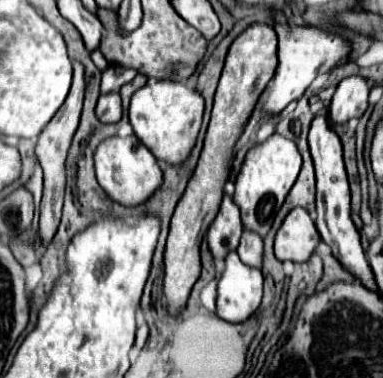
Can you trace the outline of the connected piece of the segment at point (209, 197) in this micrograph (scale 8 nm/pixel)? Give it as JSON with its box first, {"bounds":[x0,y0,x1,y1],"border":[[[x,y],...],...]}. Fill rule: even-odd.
{"bounds":[164,25,278,313],"border":[[[250,25],[236,41],[232,43],[226,65],[214,95],[214,109],[212,109],[212,119],[206,131],[204,147],[200,161],[196,165],[196,171],[192,179],[188,181],[188,187],[182,195],[182,199],[176,205],[172,223],[170,223],[170,233],[168,233],[168,243],[166,243],[166,253],[164,253],[164,295],[168,301],[170,313],[180,313],[184,309],[184,303],[190,295],[192,285],[200,277],[200,241],[214,221],[222,195],[224,195],[224,183],[230,177],[230,163],[234,159],[234,149],[238,139],[242,137],[246,123],[252,115],[252,109],[264,91],[266,83],[274,77],[276,65],[278,65],[278,37],[272,27],[268,25]]]}

